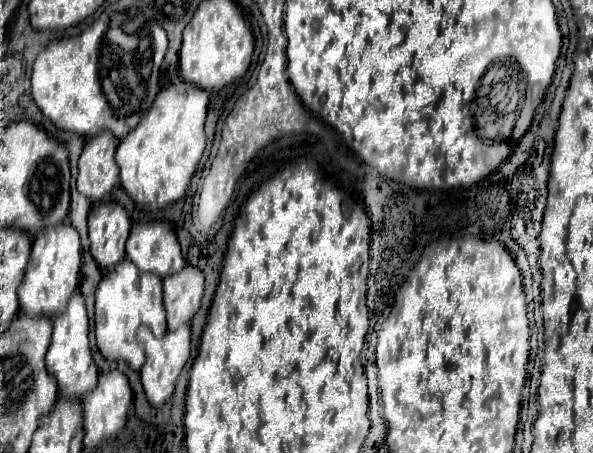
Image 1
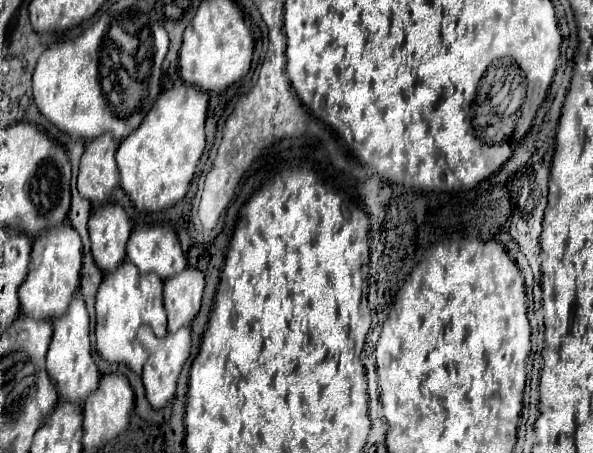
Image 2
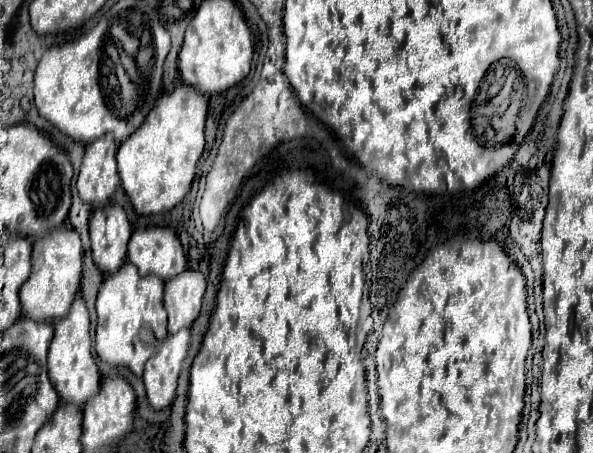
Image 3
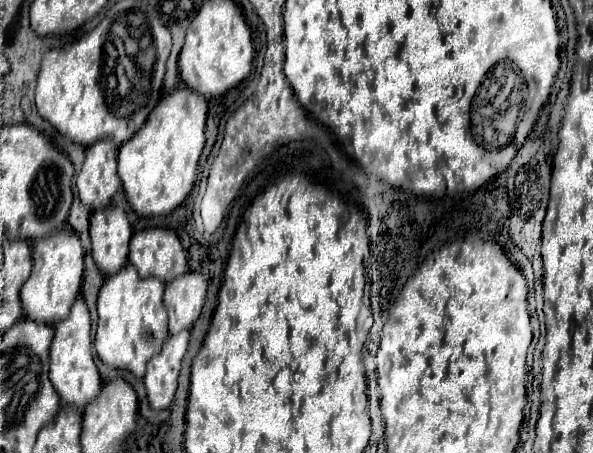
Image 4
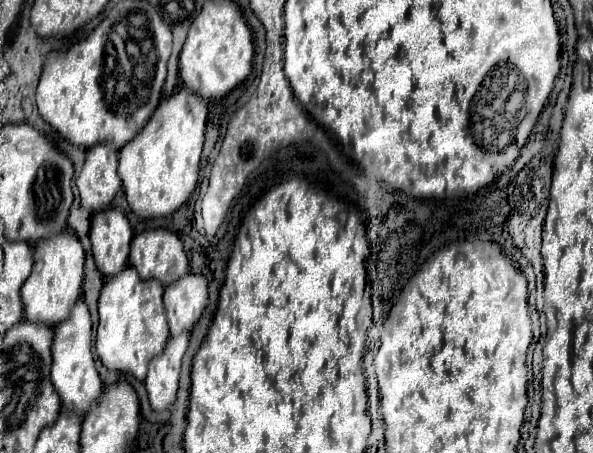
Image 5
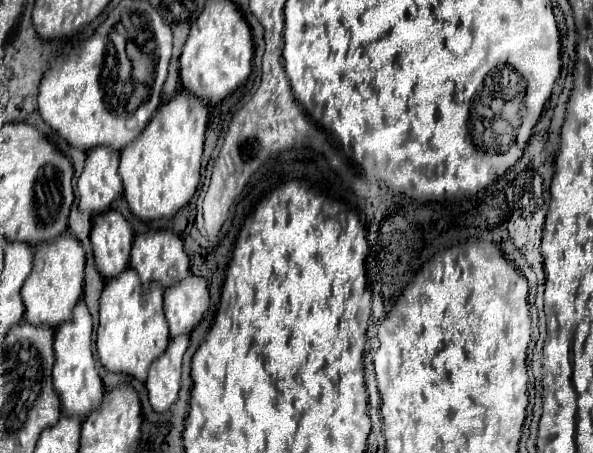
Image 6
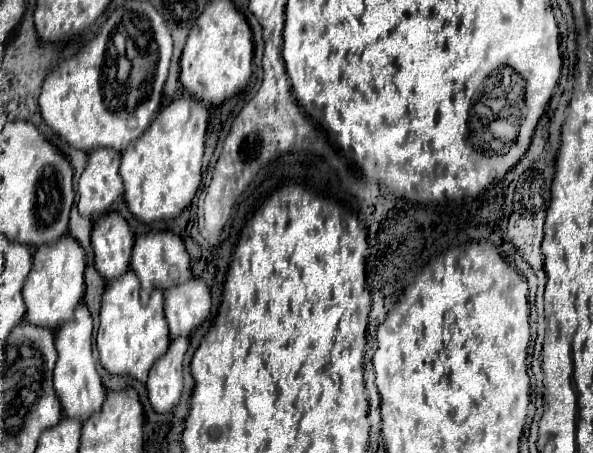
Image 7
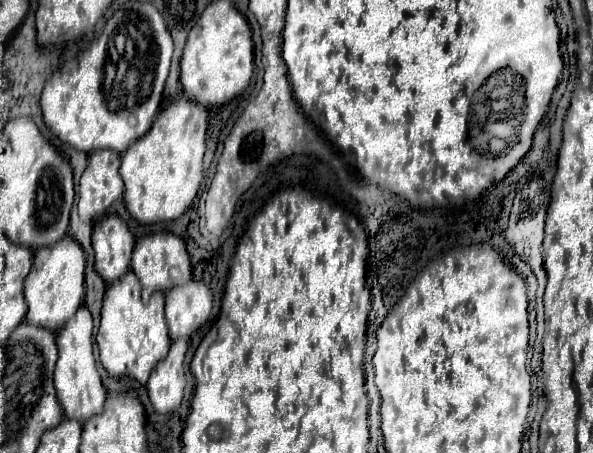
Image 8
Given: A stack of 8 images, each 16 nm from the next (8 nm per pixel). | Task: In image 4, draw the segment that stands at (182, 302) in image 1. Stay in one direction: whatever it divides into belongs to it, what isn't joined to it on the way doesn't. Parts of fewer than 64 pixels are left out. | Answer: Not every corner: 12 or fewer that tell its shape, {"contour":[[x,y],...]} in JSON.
{"contour":[[198,272],[164,288],[170,334],[192,330],[208,282]]}

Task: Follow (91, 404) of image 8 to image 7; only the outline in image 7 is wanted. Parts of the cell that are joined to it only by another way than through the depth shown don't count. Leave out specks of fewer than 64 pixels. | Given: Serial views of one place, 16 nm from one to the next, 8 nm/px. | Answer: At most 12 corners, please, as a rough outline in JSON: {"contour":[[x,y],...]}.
{"contour":[[80,304],[58,328],[54,388],[84,422],[106,396],[92,356],[92,316]]}

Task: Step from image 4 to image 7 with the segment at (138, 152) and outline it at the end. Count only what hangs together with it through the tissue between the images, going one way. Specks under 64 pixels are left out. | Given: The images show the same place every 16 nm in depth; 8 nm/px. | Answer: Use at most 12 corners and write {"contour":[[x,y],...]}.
{"contour":[[164,106],[120,162],[144,224],[180,216],[202,182],[208,110]]}

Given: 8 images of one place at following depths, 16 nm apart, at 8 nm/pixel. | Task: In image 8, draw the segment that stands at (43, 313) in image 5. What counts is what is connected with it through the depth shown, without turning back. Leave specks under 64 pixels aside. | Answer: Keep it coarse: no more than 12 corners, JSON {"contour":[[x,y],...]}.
{"contour":[[36,250],[26,320],[50,332],[84,304],[84,250]]}

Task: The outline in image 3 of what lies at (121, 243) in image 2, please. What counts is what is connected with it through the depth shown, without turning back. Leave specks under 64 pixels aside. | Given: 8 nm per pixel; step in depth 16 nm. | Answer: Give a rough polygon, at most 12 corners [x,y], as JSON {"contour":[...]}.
{"contour":[[120,206],[90,216],[92,256],[100,272],[126,262],[132,226]]}

